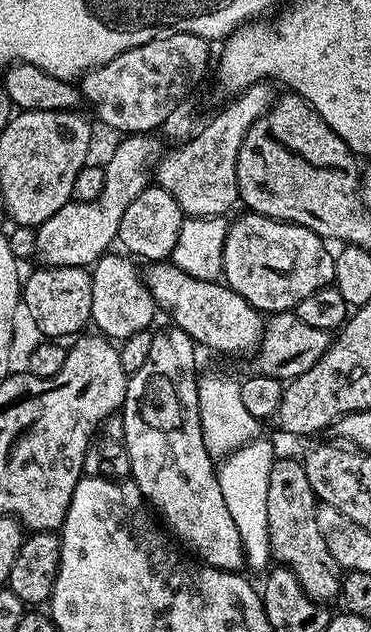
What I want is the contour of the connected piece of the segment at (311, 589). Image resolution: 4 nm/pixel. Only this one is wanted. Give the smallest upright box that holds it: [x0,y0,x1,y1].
[268,458,344,605]

